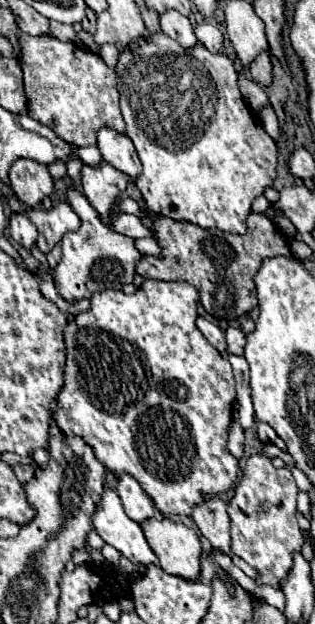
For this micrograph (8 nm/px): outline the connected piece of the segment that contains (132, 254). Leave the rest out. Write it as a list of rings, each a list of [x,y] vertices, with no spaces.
[[[71,187],[67,197],[81,219],[81,227],[73,233],[65,233],[61,239],[63,257],[59,265],[53,269],[53,275],[57,279],[57,291],[61,293],[61,297],[83,299],[95,291],[121,289],[125,283],[133,283],[135,265],[143,257],[143,253],[135,247],[135,239],[121,235],[113,231],[107,223],[103,223],[81,191],[75,191]]]

